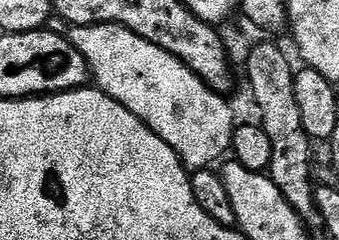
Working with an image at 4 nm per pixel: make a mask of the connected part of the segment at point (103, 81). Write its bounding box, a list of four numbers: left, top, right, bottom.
[69,25,237,170]

